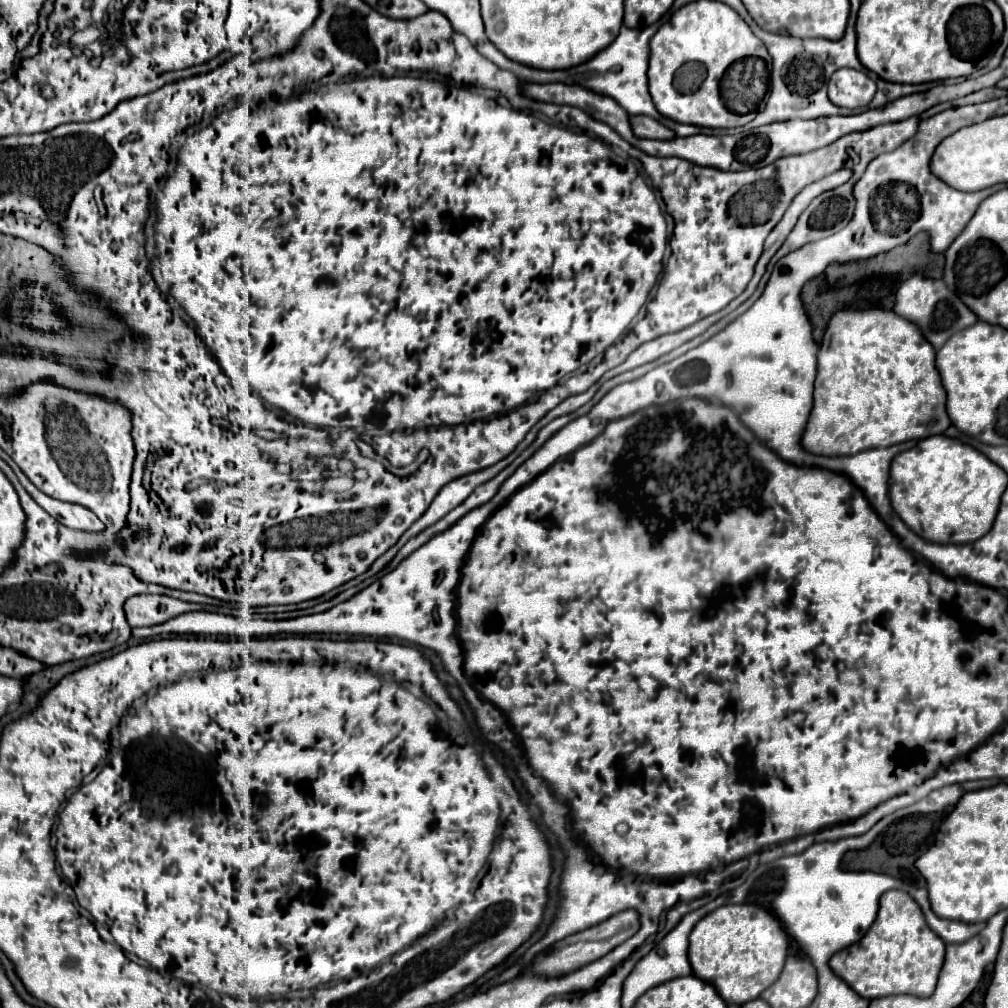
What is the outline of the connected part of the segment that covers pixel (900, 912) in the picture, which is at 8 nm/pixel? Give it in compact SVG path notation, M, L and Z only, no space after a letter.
M888 891L880 897L880 911L868 933L830 959L832 971L860 997L876 999L894 993L930 997L944 963L944 941L928 927L920 905L906 891Z

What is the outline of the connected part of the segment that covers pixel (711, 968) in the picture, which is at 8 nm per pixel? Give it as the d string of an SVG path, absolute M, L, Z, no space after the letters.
M724 905L708 913L690 933L688 959L692 973L712 983L726 1003L748 1003L758 999L782 973L788 953L786 933L780 921L760 905Z

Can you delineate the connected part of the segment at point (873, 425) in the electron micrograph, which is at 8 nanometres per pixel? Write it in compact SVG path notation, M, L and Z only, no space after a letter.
M880 307L840 309L832 315L818 351L814 407L802 435L806 451L820 455L852 455L872 447L890 447L908 439L938 435L950 425L944 385L936 371L936 349L914 323Z

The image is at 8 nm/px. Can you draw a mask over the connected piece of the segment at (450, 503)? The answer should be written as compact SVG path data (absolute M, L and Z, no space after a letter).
M504 457L504 461L498 461L498 463L494 463L492 467L486 467L486 469L480 469L480 471L474 471L474 473L468 473L468 475L458 477L458 479L450 481L448 485L444 485L444 487L440 489L440 493L436 495L436 499L432 501L432 505L428 507L428 511L400 537L400 541L398 541L394 547L390 547L382 557L378 557L378 559L374 561L374 565L372 565L360 579L366 579L366 577L376 575L376 573L396 555L396 551L398 551L408 539L412 539L414 535L418 535L420 531L424 531L426 527L430 527L432 523L436 523L438 519L442 519L448 511L452 511L456 505L460 505L478 485L490 481L490 479L492 479L498 471L502 471L508 463L510 463L510 459Z

